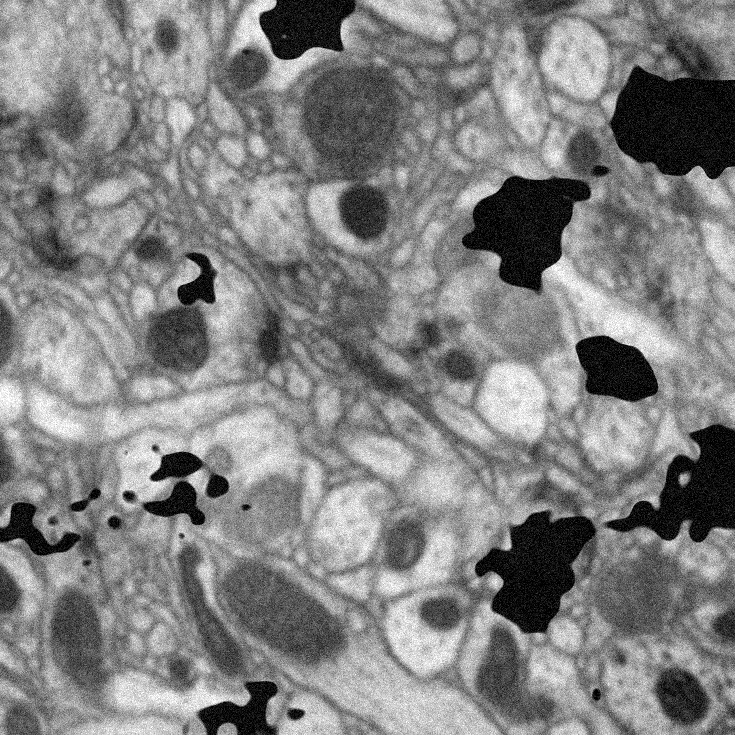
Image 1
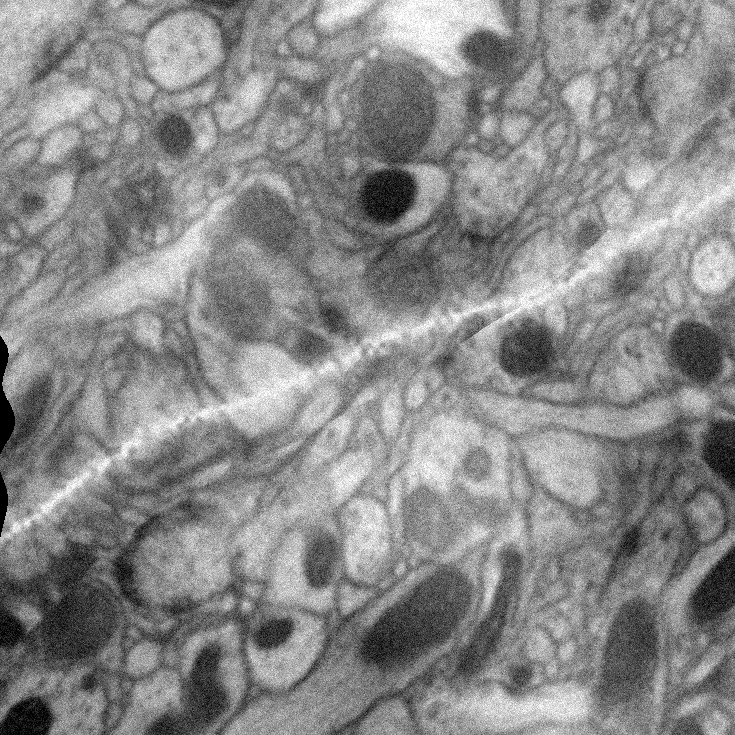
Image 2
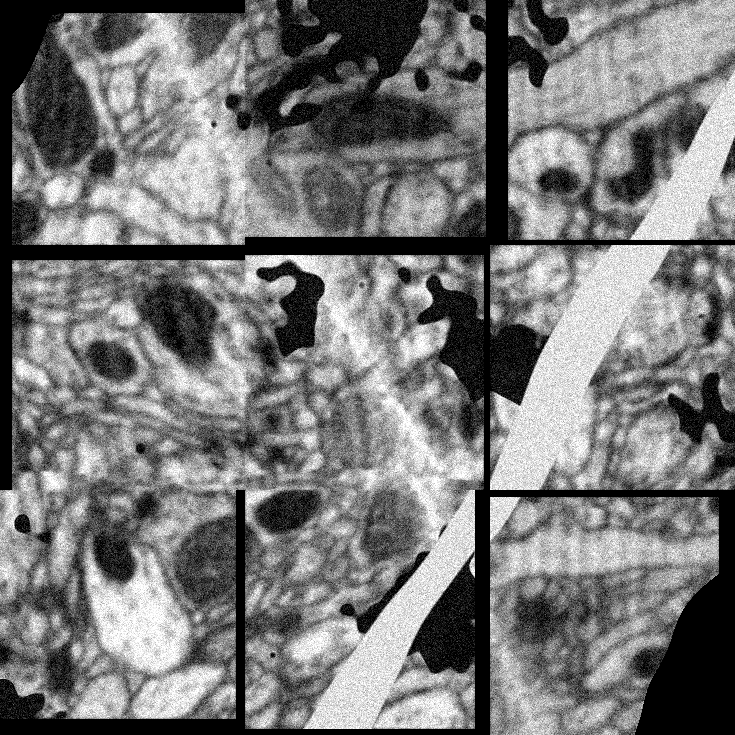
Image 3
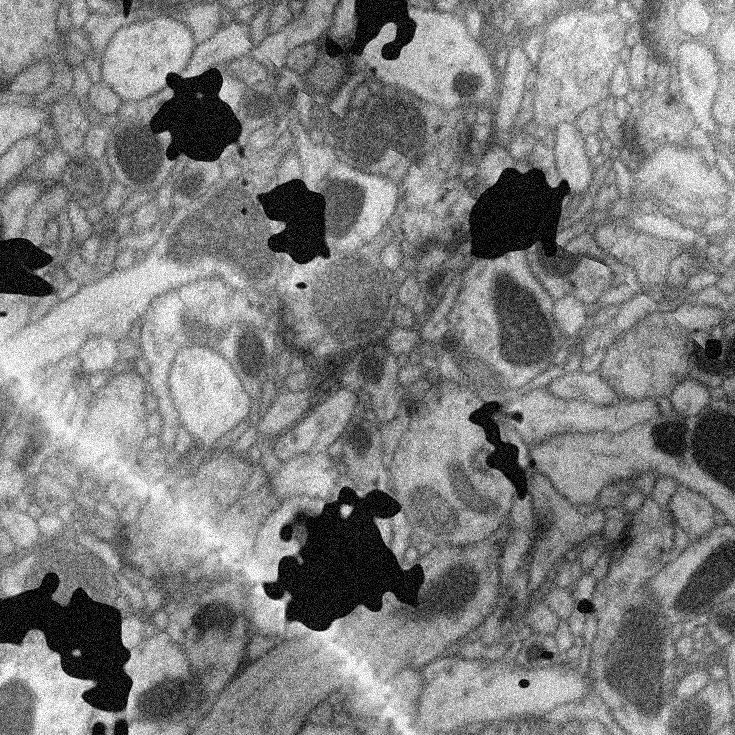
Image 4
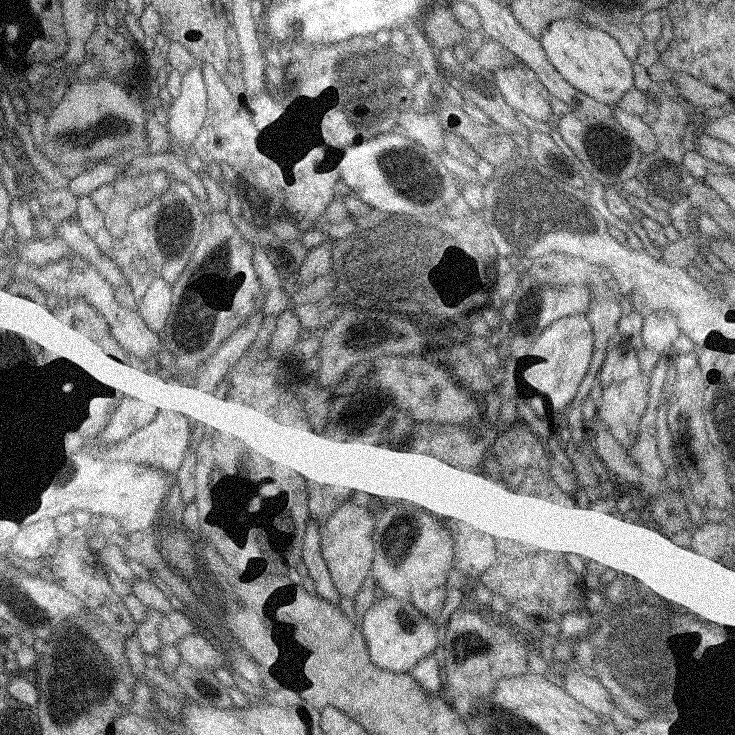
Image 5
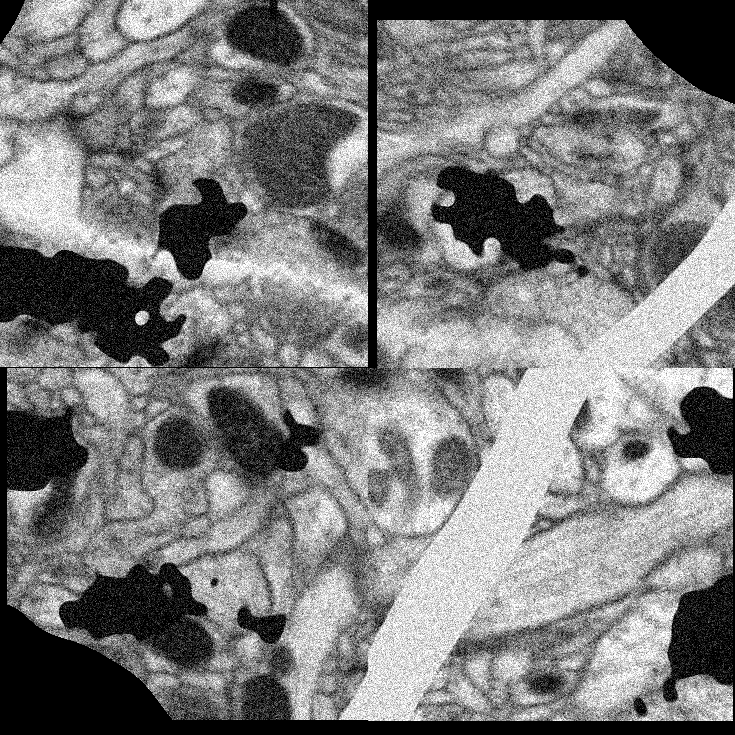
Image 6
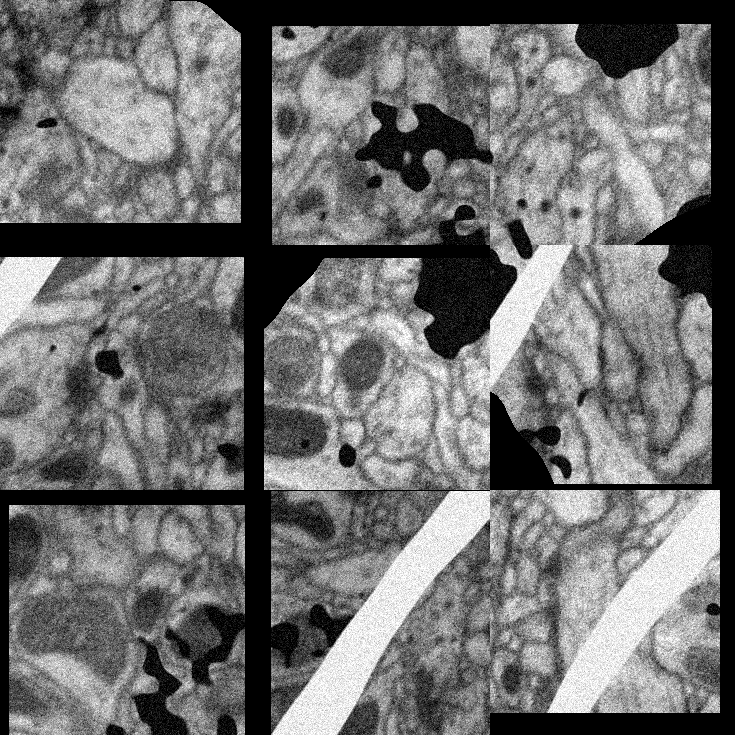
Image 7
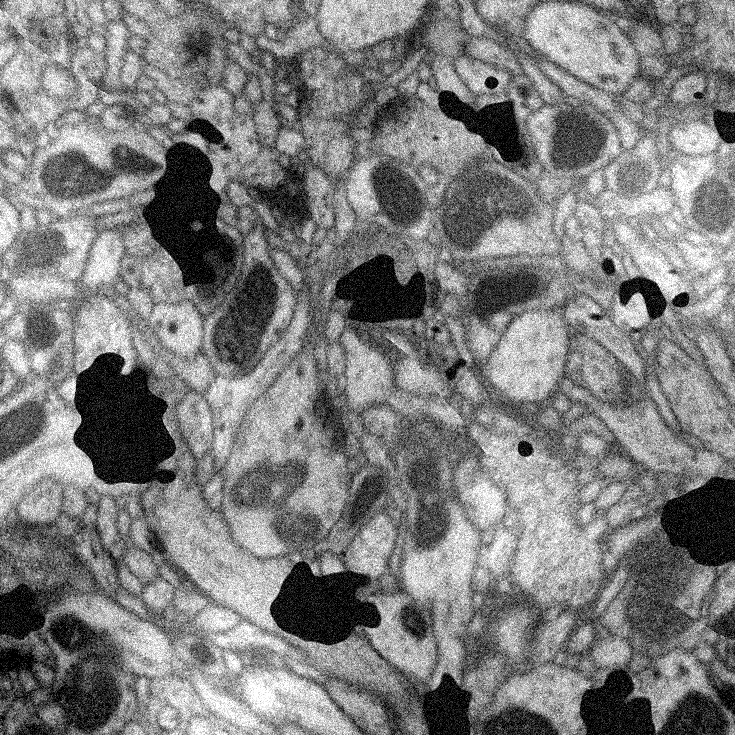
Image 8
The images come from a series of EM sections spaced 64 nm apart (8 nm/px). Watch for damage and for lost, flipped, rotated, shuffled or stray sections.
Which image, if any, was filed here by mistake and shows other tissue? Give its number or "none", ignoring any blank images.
none

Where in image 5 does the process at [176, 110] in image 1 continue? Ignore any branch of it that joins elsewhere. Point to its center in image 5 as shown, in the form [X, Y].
[184, 120]

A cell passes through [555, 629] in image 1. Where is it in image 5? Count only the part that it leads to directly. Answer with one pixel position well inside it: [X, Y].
[585, 690]

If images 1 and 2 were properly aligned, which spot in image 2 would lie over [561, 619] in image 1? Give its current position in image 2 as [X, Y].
[151, 642]

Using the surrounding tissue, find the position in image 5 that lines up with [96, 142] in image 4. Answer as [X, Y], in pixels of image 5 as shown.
[647, 144]

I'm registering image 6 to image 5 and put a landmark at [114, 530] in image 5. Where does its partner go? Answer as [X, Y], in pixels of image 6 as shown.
[349, 636]

